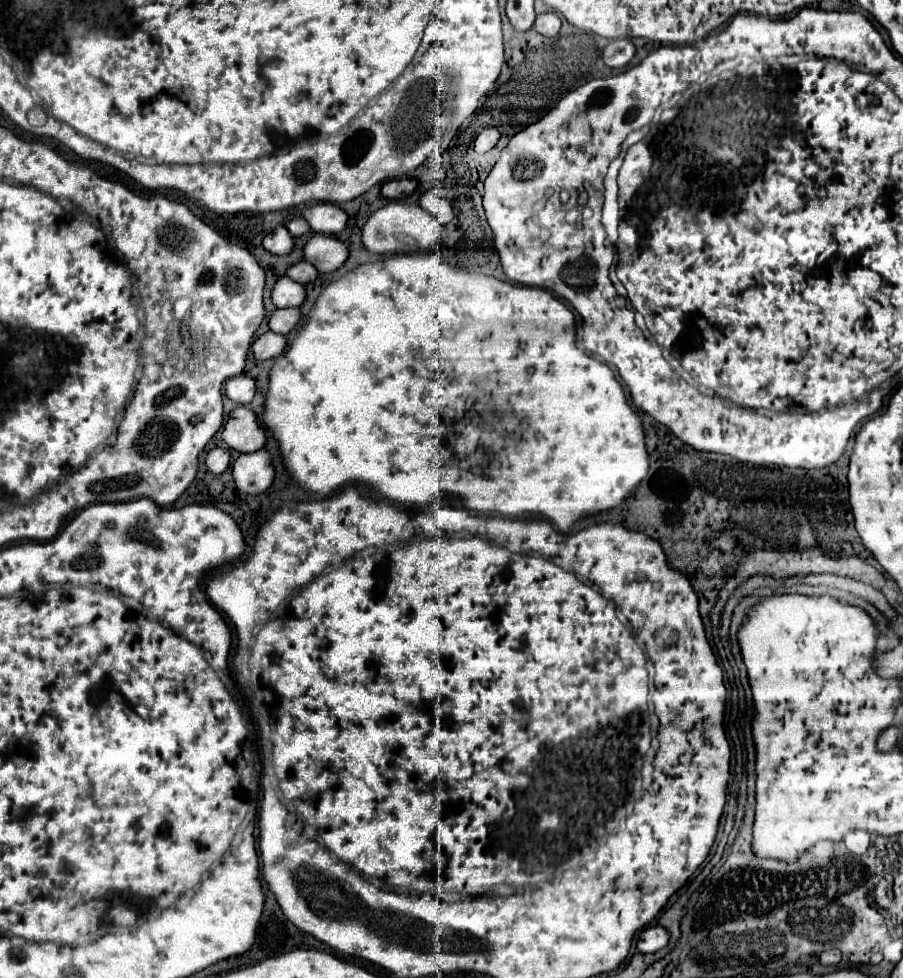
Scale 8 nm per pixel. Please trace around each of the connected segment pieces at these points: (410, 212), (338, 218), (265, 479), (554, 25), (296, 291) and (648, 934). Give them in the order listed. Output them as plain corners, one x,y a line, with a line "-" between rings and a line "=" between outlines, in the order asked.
390,202
376,210
362,228
362,242
370,252
376,254
410,254
416,250
432,250
438,240
442,240
442,226
426,214
418,204
=
312,204
302,212
312,232
340,234
348,222
348,214
336,204
=
262,448
258,452
240,454
232,468
234,484
244,494
262,494
274,480
274,466
270,454
=
544,12
544,14
538,14
536,16
536,22
534,22
534,28
542,34
542,36
548,36
548,38
554,38
560,30
560,18
556,12
=
288,276
280,278
272,288
272,302
276,308
292,308
300,306
306,298
306,290
302,284
290,280
=
650,926
640,932
636,948
646,954
646,952
656,952
666,944
668,944
668,932
662,926

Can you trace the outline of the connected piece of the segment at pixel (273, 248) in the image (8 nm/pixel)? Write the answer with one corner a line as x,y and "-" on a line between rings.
276,226
272,232
268,232
262,240
262,246
270,252
270,254
288,254
294,248
294,238
292,234
288,234
286,226

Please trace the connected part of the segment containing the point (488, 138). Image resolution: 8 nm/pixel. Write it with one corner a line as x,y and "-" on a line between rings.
486,128
486,130
482,130
482,132
478,134
476,142
474,142
476,152
480,152
480,154
488,152
492,146
496,146
498,138
500,138
500,132
498,132
496,128

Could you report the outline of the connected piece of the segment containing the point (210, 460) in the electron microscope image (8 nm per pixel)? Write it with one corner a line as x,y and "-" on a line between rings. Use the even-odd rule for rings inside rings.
220,448
210,450
208,456
206,456
206,468
208,468
212,474
216,474
216,476
222,474
222,472
228,468
228,464
230,464
230,454
224,452
224,450
220,450

